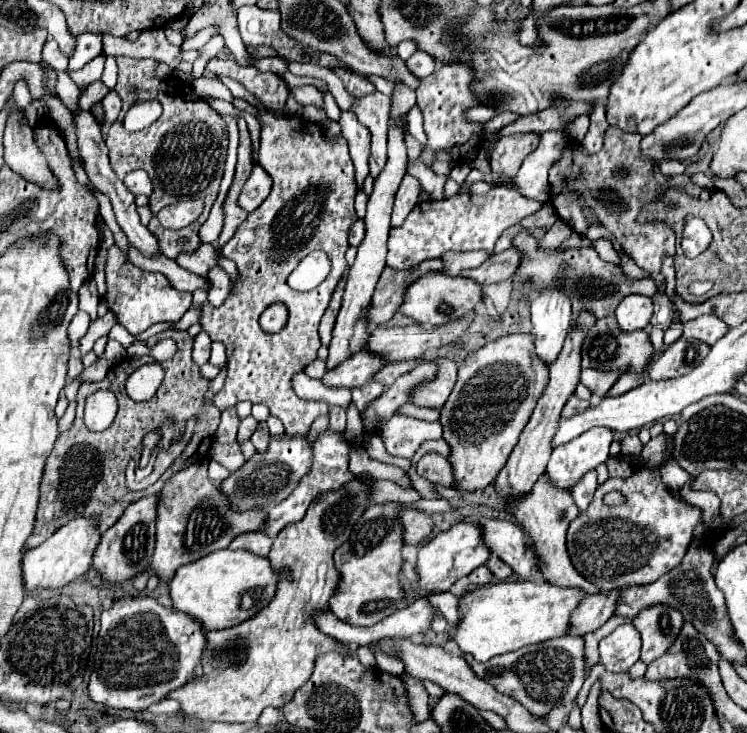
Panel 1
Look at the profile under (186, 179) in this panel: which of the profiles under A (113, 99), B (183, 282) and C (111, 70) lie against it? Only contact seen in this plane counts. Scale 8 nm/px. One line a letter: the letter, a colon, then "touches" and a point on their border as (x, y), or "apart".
A: touches (119, 113)
B: touches (169, 257)
C: touches (117, 72)

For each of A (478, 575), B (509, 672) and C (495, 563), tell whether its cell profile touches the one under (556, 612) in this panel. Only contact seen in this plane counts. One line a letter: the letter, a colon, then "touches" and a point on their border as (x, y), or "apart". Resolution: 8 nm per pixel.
A: touches (484, 584)
B: touches (513, 650)
C: touches (503, 580)

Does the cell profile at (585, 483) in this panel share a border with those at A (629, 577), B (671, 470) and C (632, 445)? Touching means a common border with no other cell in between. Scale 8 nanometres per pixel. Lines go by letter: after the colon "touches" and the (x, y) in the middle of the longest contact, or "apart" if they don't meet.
A: touches (591, 500)
B: apart
C: apart

